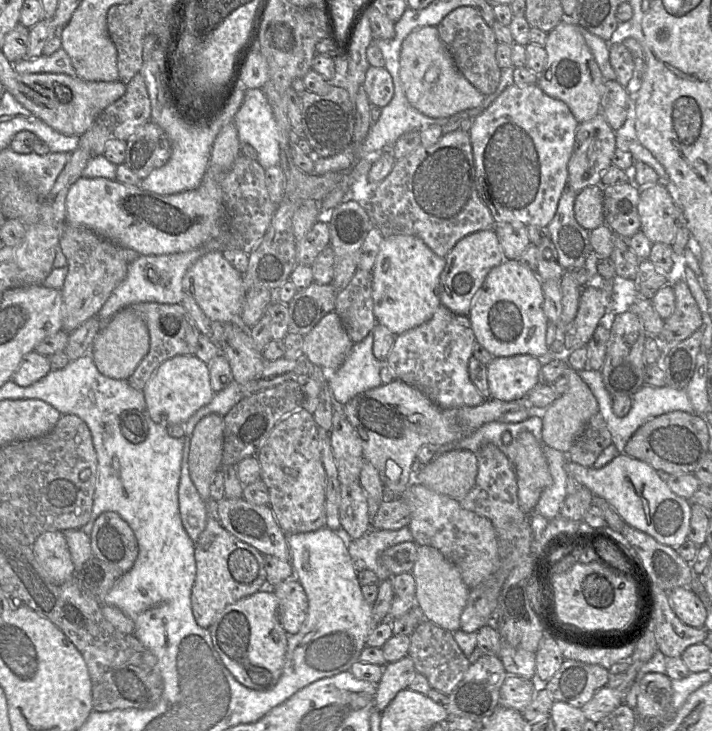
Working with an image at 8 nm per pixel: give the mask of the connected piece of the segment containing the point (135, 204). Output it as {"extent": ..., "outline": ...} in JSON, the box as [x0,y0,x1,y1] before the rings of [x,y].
{"extent":[66,122,240,255],"outline":[[[230,122],[214,141],[209,165],[199,187],[177,194],[160,195],[117,180],[81,176],[66,195],[66,223],[90,228],[118,246],[133,249],[140,255],[172,254],[198,248],[224,232],[226,218],[220,178],[240,154],[239,147],[236,126]]]}

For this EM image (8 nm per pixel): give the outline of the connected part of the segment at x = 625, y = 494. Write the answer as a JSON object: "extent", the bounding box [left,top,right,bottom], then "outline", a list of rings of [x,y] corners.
{"extent":[569,453,691,548],"outline":[[[623,453],[599,469],[571,462],[569,470],[593,495],[605,499],[625,524],[672,548],[677,548],[687,541],[691,520],[690,501],[672,492],[667,483],[659,477],[657,470],[646,462]]]}

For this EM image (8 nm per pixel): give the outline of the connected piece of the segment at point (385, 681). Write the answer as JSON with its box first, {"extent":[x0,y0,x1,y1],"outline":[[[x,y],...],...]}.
{"extent":[375,656,416,713],"outline":[[[408,656],[394,663],[387,663],[377,684],[375,709],[382,713],[400,691],[408,689],[416,673],[413,661]]]}

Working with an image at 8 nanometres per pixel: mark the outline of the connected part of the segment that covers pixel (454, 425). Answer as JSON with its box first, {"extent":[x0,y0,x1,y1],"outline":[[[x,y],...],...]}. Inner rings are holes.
{"extent":[344,379,534,497],"outline":[[[396,379],[389,384],[382,384],[379,387],[366,390],[356,395],[344,404],[344,411],[347,419],[355,428],[361,439],[364,460],[368,460],[373,464],[379,473],[387,493],[389,495],[395,495],[395,497],[400,497],[407,489],[408,485],[414,482],[413,475],[415,472],[411,471],[411,467],[413,462],[417,459],[417,452],[421,446],[425,444],[442,446],[471,435],[488,422],[520,423],[534,414],[534,408],[530,406],[525,399],[507,402],[489,397],[485,399],[482,404],[477,406],[442,408],[431,401],[416,387]],[[388,460],[395,462],[397,467],[401,469],[401,474],[397,481],[392,481],[386,474],[386,463]]]}

